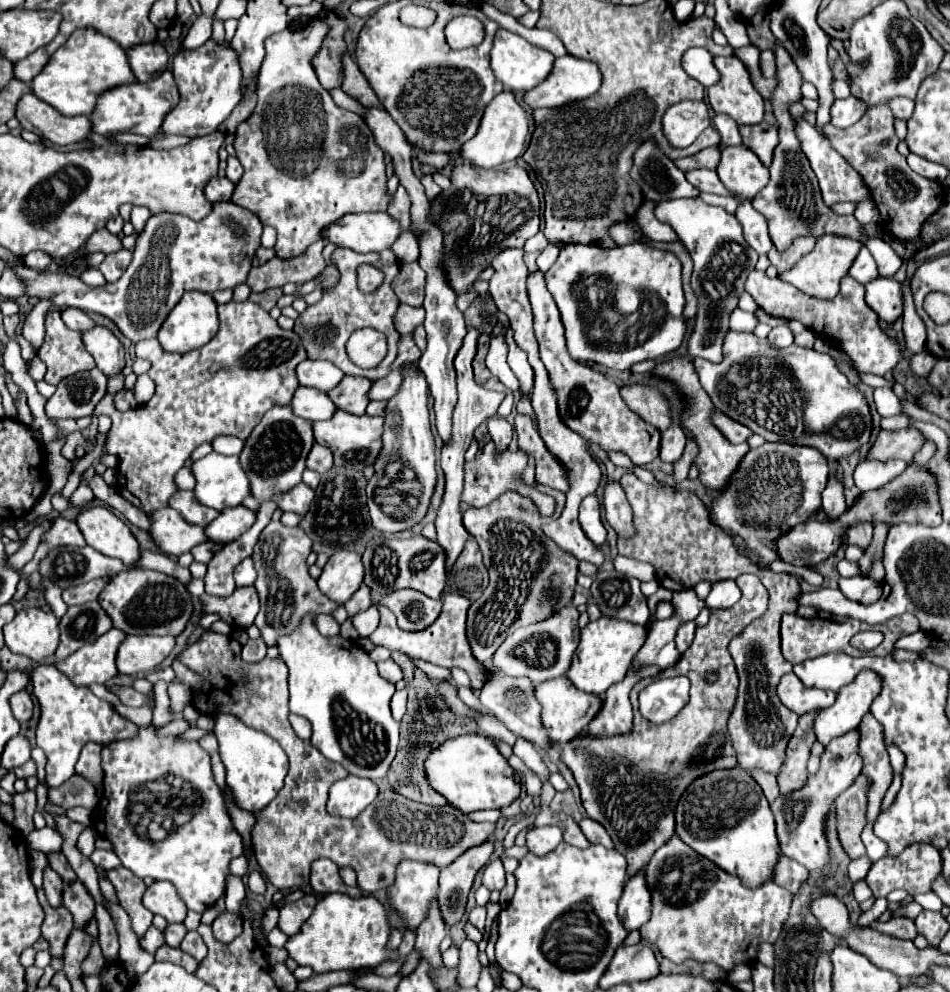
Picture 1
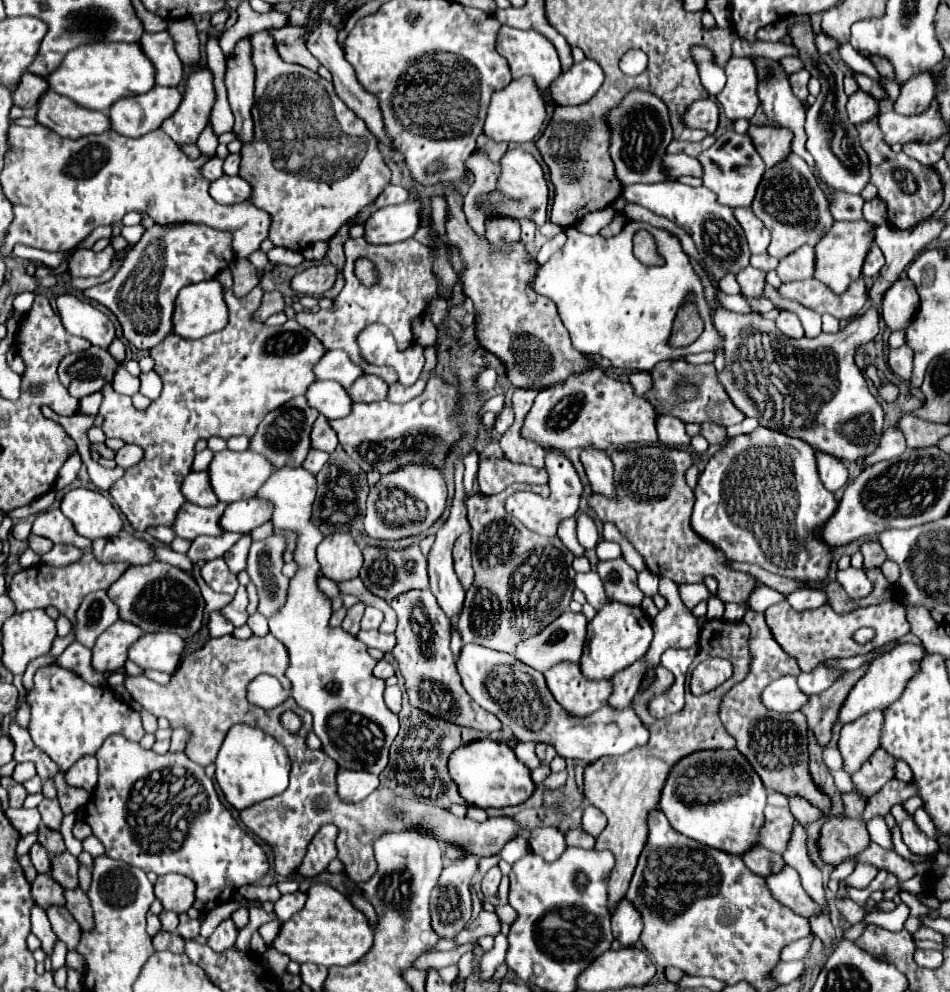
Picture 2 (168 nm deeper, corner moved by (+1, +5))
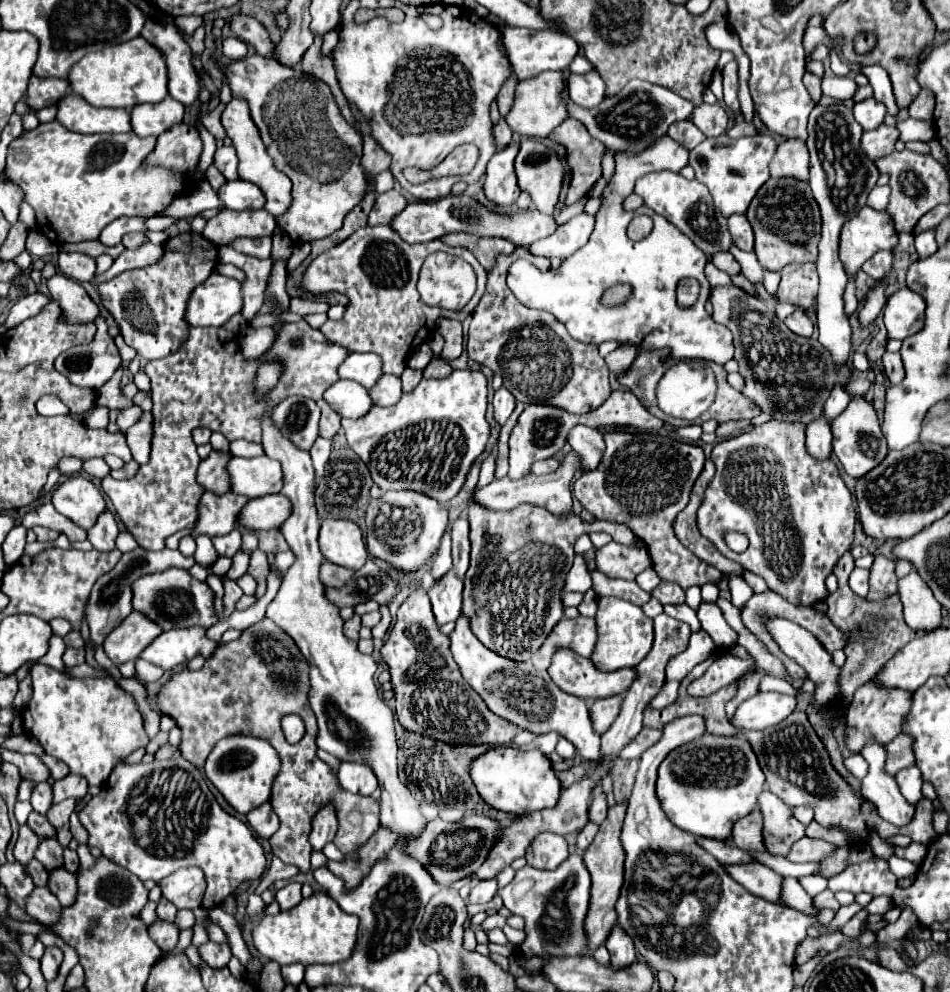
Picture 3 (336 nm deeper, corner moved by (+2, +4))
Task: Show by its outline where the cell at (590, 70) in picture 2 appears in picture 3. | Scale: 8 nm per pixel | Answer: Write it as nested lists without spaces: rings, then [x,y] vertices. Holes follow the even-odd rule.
[[[591,69],[585,75],[571,73],[567,83],[569,83],[569,97],[581,107],[591,109],[605,99],[605,81],[595,69]]]

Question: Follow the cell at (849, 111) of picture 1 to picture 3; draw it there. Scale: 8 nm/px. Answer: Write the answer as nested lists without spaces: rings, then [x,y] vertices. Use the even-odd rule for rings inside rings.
[[[865,99],[865,101],[859,101],[855,103],[853,107],[853,115],[855,115],[855,121],[863,127],[863,131],[871,131],[875,129],[877,125],[883,123],[885,119],[885,105],[879,103],[877,99]]]

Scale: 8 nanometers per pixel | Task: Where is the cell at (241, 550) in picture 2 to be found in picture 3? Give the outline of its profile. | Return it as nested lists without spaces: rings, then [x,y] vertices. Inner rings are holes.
[[[233,529],[229,535],[223,535],[223,537],[215,537],[213,539],[213,545],[217,549],[217,553],[221,557],[233,557],[239,549],[241,549],[241,531],[239,529]]]

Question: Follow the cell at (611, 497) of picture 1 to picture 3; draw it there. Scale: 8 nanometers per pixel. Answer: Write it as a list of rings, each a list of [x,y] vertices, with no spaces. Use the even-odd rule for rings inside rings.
[[[577,425],[569,433],[567,441],[573,447],[573,451],[579,455],[581,467],[585,471],[591,471],[591,469],[599,467],[599,461],[603,459],[603,449],[605,449],[603,433],[599,433],[597,429],[591,429],[591,427]]]

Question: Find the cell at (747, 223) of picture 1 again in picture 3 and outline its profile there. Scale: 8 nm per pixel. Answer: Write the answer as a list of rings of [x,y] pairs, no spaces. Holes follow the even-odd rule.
[[[731,215],[729,217],[729,231],[731,231],[733,241],[739,249],[743,249],[743,251],[755,249],[755,235],[753,235],[751,223],[747,221],[745,215]]]

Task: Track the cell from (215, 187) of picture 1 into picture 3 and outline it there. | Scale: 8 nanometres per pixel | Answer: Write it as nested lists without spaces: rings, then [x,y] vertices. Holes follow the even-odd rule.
[[[243,179],[223,183],[217,195],[227,209],[235,209],[235,211],[261,209],[265,205],[265,195],[261,193],[261,189],[255,183]]]

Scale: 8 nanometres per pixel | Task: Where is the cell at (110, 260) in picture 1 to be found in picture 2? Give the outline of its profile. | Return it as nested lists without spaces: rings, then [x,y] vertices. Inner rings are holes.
[[[106,246],[102,252],[80,248],[80,250],[76,250],[70,256],[70,260],[68,260],[68,272],[70,272],[72,278],[100,276],[102,272],[106,272],[110,268],[112,256],[114,256],[114,248],[112,246]]]

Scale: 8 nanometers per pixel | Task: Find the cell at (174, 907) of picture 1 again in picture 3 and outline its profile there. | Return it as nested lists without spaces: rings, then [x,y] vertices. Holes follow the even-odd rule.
[[[197,867],[179,869],[173,875],[159,881],[161,895],[169,899],[177,909],[195,909],[201,907],[205,893],[205,879]]]

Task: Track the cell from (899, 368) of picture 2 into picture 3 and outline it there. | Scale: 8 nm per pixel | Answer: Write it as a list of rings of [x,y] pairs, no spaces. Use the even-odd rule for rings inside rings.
[[[883,353],[883,371],[887,375],[887,379],[891,381],[891,385],[899,385],[903,381],[905,369],[903,369],[903,361],[899,353]]]

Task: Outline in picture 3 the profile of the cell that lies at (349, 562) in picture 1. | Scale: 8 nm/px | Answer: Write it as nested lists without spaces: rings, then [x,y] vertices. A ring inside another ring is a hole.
[[[325,519],[321,523],[319,547],[327,561],[345,569],[357,571],[367,559],[361,529],[345,519]]]

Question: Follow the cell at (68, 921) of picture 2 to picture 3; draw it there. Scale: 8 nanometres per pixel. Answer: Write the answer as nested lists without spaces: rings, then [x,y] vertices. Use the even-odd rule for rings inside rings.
[[[35,887],[31,897],[27,899],[27,913],[47,927],[59,921],[61,911],[63,907],[59,905],[59,899],[47,887]]]

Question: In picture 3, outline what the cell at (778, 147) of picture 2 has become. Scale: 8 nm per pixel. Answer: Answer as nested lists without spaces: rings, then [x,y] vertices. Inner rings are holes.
[[[787,139],[777,145],[775,157],[771,159],[771,175],[773,177],[795,177],[807,181],[809,177],[809,153],[807,145],[801,139]]]

